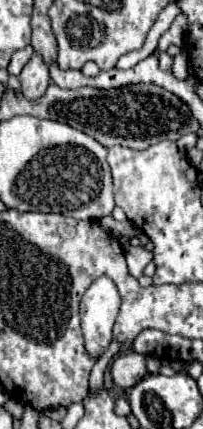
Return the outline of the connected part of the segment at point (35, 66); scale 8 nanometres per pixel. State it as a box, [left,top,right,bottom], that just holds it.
[20,54,50,100]

